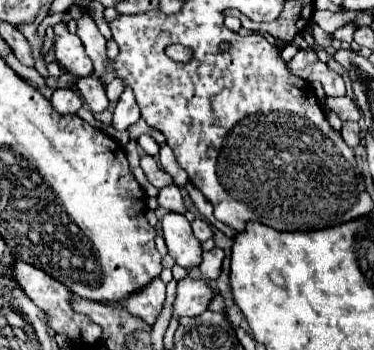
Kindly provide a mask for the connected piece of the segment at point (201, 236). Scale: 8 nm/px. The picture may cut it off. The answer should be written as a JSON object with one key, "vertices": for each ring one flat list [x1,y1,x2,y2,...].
{"vertices":[[194,219,192,231,194,231,194,235,196,235,196,239,198,239,200,243,202,243,202,241,208,241,208,239,212,237,212,229,210,229,210,225,208,225,204,219]]}

